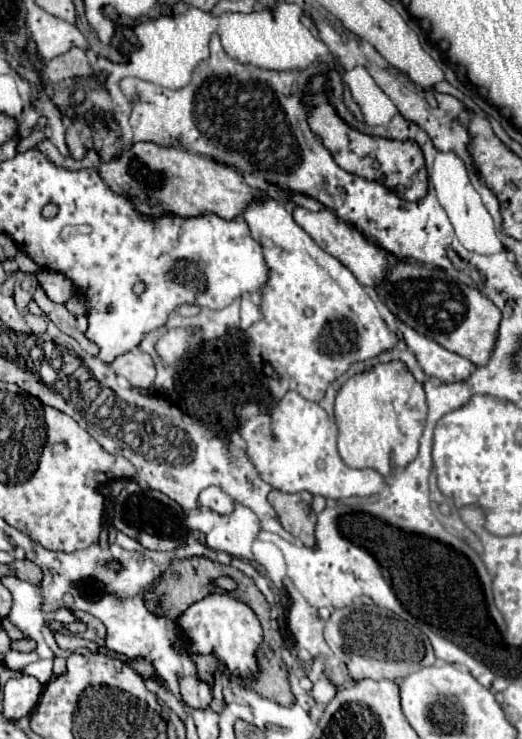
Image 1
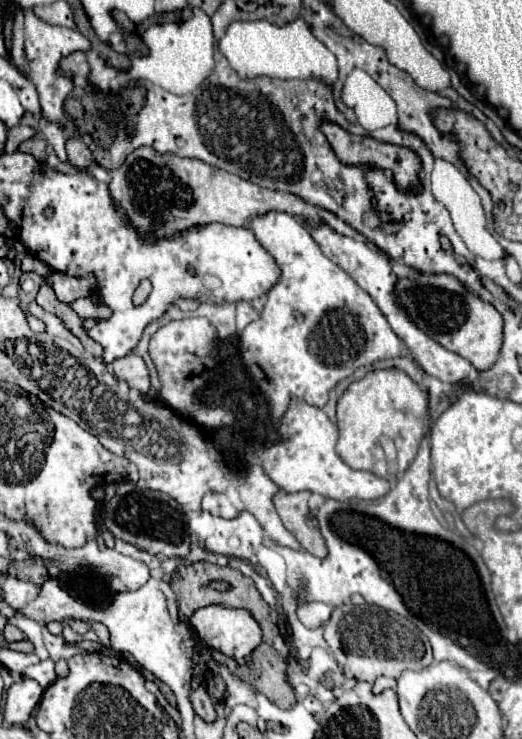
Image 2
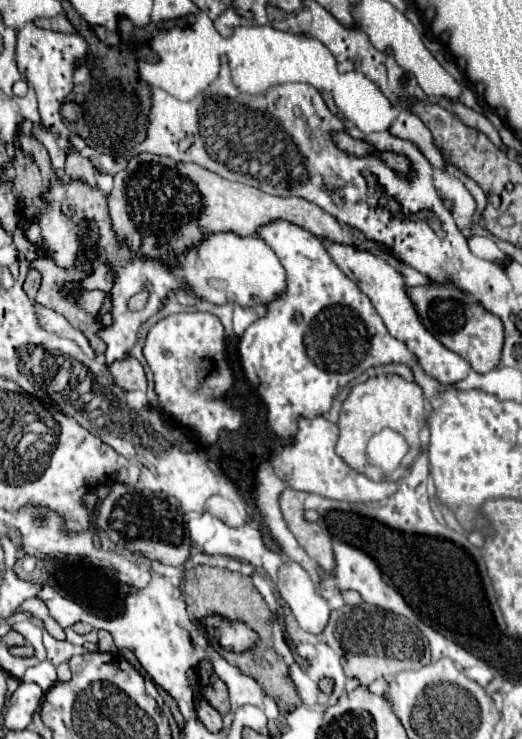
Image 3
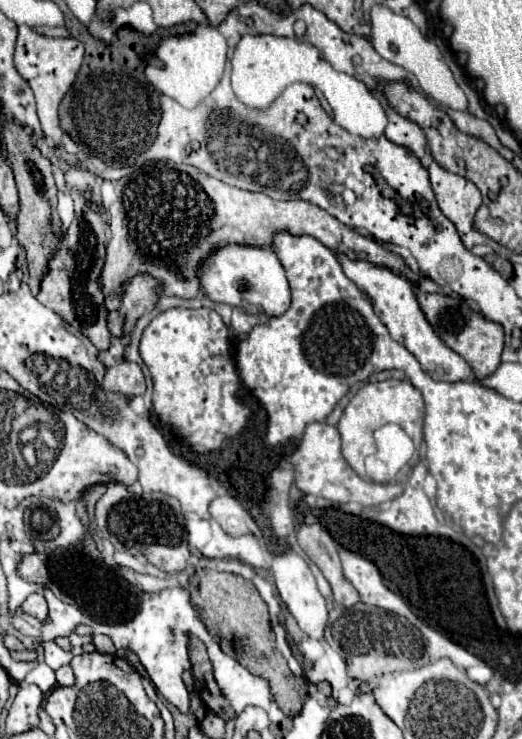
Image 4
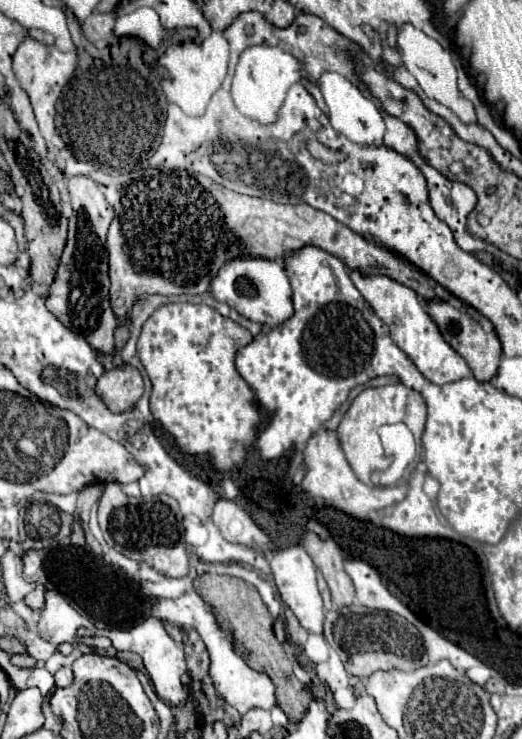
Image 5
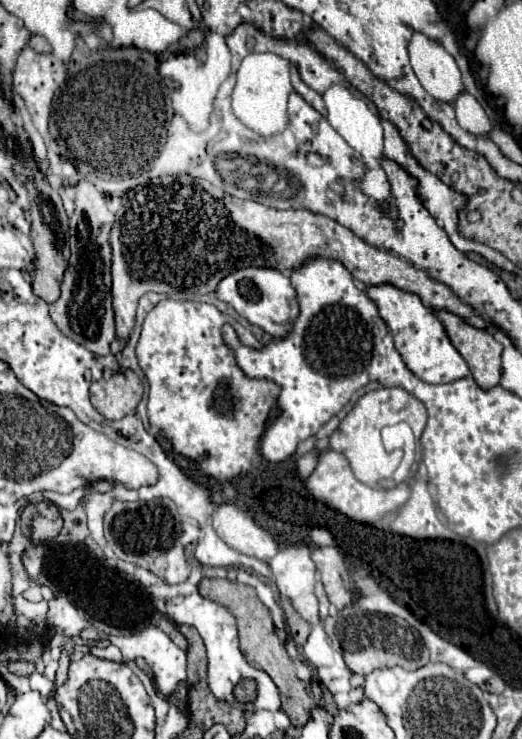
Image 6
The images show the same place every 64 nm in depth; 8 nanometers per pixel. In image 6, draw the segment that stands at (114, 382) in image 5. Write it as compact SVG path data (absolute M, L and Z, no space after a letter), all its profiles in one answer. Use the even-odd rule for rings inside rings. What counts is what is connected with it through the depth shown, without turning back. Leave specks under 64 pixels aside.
M120 370L108 380L98 380L90 386L90 400L96 410L108 420L118 420L136 412L142 398L142 382L132 370Z

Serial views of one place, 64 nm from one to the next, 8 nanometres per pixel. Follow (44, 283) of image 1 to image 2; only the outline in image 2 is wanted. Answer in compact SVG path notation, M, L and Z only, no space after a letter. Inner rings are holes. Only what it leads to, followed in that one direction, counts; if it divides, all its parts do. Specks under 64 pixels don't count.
M52 272L48 278L46 278L48 286L54 290L56 298L60 302L72 302L80 296L88 296L88 288L94 288L96 286L96 280L94 276L88 276L88 278L72 278L72 276L66 276L66 274L60 274L60 272Z

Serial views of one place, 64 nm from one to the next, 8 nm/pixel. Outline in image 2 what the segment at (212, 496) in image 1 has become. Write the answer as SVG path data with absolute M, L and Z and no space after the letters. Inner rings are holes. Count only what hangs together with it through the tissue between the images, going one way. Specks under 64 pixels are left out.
M208 492L202 498L202 510L208 510L208 512L212 512L216 516L222 516L222 518L234 518L238 514L234 504L228 500L228 496L218 494L218 492Z

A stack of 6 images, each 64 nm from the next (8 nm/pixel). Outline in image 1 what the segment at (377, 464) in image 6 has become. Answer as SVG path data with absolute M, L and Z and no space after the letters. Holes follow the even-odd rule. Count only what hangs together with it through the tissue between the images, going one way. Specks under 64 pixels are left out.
M392 360L354 374L336 394L338 454L350 468L372 468L388 476L394 468L404 468L416 458L426 410L424 388L404 362Z

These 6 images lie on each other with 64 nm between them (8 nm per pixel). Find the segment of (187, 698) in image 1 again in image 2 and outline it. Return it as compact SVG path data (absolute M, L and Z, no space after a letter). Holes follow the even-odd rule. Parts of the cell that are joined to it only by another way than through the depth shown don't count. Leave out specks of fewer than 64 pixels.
M194 684L190 690L190 702L194 706L194 712L204 718L206 722L212 722L216 718L214 706L212 706L212 698L208 694L208 690L202 684Z

